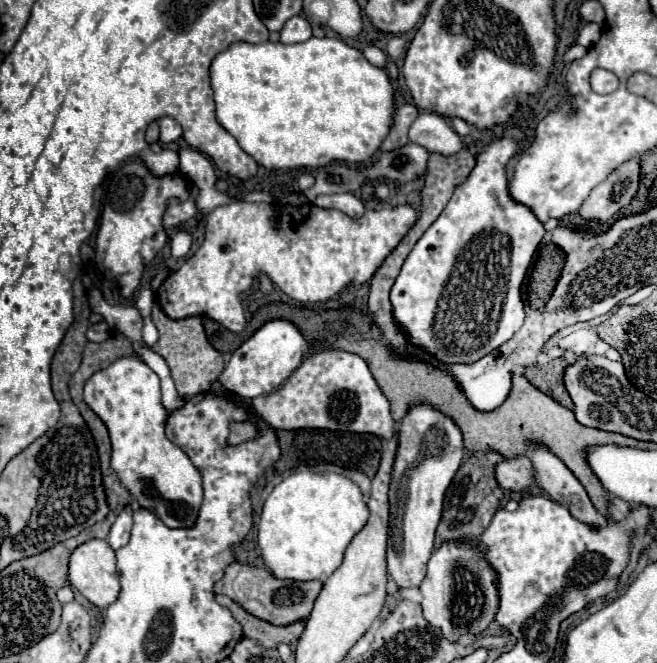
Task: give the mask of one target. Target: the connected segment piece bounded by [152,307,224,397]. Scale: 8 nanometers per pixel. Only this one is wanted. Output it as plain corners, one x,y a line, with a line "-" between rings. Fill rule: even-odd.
154,307
154,325
160,333
160,339
152,349
166,359
170,373
172,373
172,379
176,383
178,395
180,397
192,397
192,395
208,391
212,387
212,383
218,381
218,377
224,369
224,359
208,343
200,317
186,317
186,319
174,321
174,319
168,319
160,311
160,307

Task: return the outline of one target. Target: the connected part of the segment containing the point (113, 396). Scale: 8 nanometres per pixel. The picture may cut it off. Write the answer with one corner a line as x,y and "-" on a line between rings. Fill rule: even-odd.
126,355
110,363
104,371
94,373
84,385
84,401
86,405
104,421
110,433
112,457
110,467
116,471
120,483
128,489
128,493
140,503
140,507
152,507
156,515
168,527
190,527
196,521
200,503
202,503
202,479
198,469
190,463
186,453
174,445
164,435
166,409
160,397
160,379
158,375
136,355

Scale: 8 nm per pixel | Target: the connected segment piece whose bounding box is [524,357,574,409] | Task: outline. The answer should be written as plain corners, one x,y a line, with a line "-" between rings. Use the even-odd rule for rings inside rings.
564,357
550,361
548,365
536,365
536,367
526,367
524,377
540,389
544,395
552,397
566,409
574,409
574,403
564,387
564,371
568,367
568,361

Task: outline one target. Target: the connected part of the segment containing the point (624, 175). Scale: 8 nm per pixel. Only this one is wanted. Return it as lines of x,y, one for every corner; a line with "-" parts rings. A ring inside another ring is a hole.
630,159
614,169
600,185
592,189
588,199
578,209
578,215
586,221
606,223
614,217
622,207
630,203
630,199
638,191
638,175
640,165
638,159

